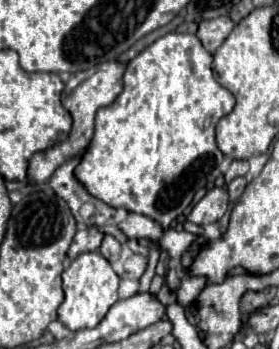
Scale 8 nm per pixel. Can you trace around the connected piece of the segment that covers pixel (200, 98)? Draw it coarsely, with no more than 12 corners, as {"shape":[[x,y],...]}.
{"shape":[[195,35],[127,63],[77,181],[167,229],[235,97]]}

